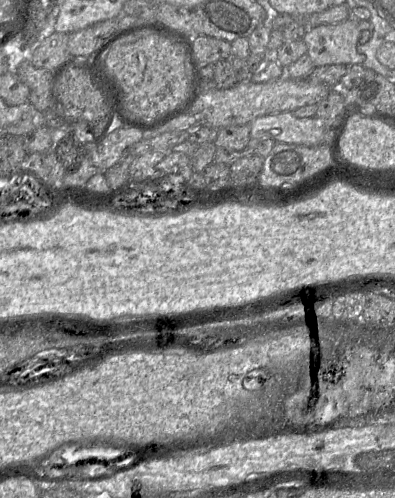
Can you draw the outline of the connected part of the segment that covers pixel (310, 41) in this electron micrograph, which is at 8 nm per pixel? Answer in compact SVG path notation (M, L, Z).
M350 17L337 24L308 28L303 41L315 67L326 65L362 65L365 56L358 52L358 20Z

